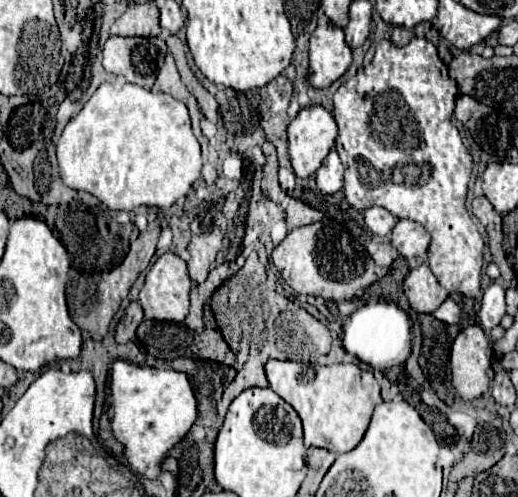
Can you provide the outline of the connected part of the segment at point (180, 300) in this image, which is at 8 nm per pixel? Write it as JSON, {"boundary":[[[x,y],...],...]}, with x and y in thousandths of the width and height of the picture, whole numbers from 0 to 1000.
{"boundary":[[[334,507],[307,515],[307,523],[292,535],[280,555],[280,571],[268,588],[268,612],[280,624],[280,640],[288,644],[322,644],[322,648],[353,648],[365,632],[365,588],[369,559],[361,551],[361,531]]]}

